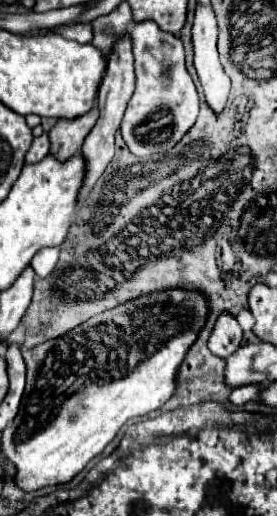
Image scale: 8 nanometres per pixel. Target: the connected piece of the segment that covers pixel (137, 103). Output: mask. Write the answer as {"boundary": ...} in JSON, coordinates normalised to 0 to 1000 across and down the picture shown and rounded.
{"boundary":[[[498,43],[477,58],[491,116],[491,174],[448,217],[433,260],[498,306],[606,298],[700,244],[715,225],[715,178],[664,128],[664,89],[635,66],[585,62],[563,43]]]}

